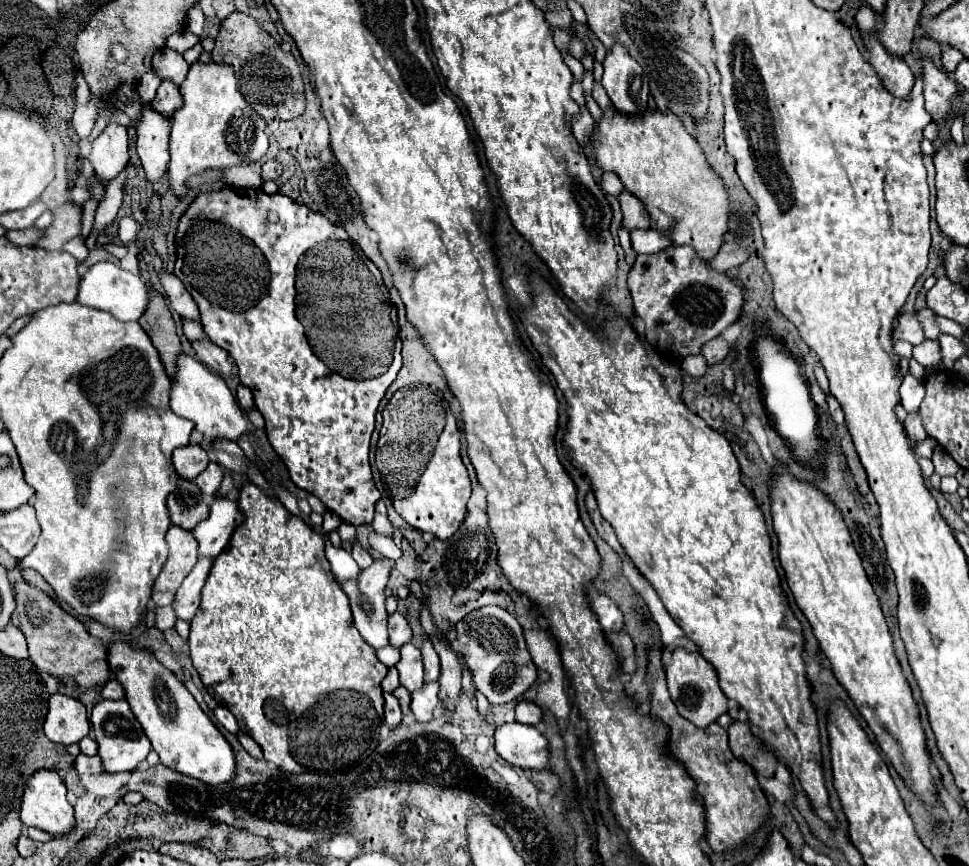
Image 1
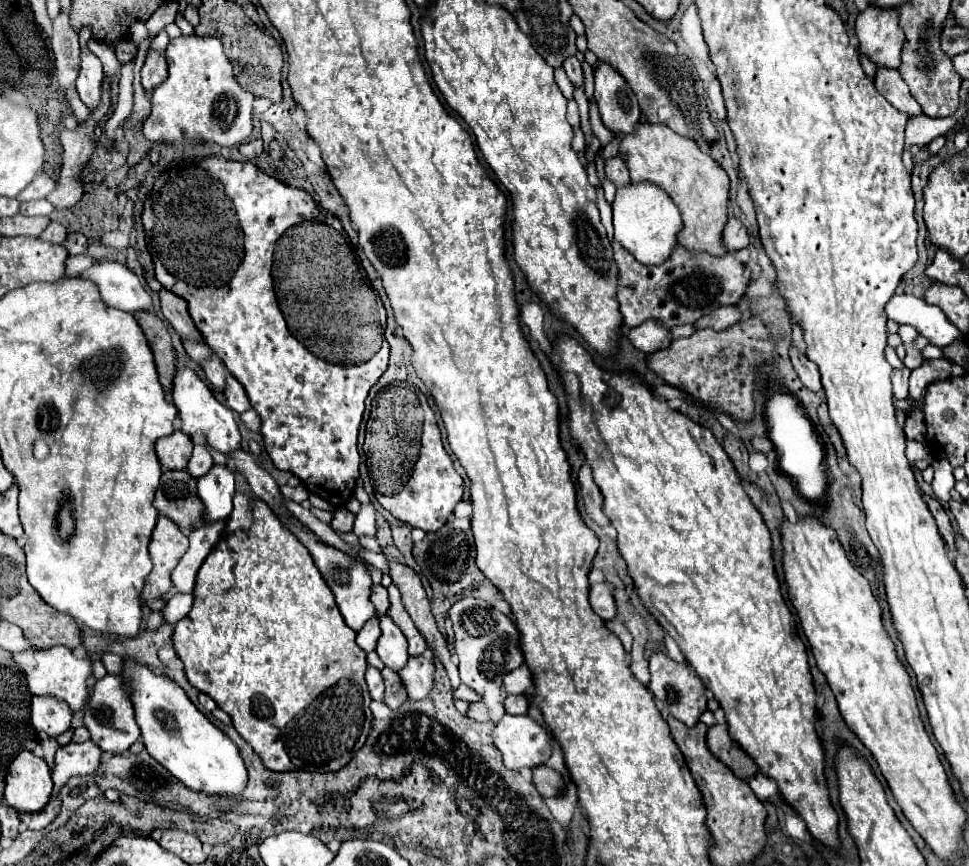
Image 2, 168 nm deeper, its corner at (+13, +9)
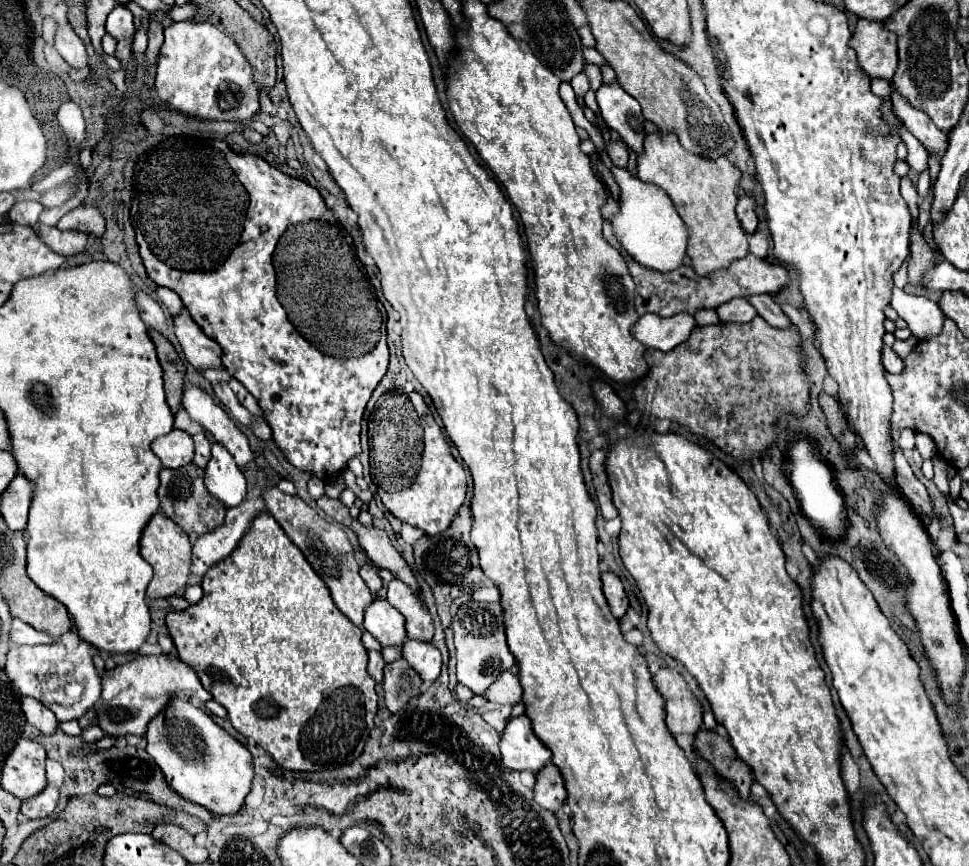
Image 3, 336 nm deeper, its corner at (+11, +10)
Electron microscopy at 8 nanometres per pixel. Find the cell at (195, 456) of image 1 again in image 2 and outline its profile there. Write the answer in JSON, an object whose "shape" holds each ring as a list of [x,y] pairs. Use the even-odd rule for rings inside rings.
{"shape":[[[175,431],[167,437],[161,437],[155,443],[155,453],[163,469],[185,469],[191,451],[193,451],[191,437],[185,435],[183,431]]]}

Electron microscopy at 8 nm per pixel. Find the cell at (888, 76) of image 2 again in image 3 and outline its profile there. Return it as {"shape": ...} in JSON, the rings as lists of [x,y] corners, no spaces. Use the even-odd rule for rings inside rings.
{"shape":[[[891,82],[891,102],[893,102],[893,110],[897,114],[897,118],[905,124],[905,128],[929,150],[929,152],[945,152],[947,146],[947,134],[941,132],[933,120],[929,120],[929,116],[917,108],[913,108],[893,86]]]}

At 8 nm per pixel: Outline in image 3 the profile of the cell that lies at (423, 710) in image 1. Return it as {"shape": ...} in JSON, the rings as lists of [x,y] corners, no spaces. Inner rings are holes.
{"shape":[[[407,640],[403,646],[403,658],[425,684],[433,684],[433,680],[437,680],[441,672],[441,652],[431,642],[421,644],[419,640]]]}

